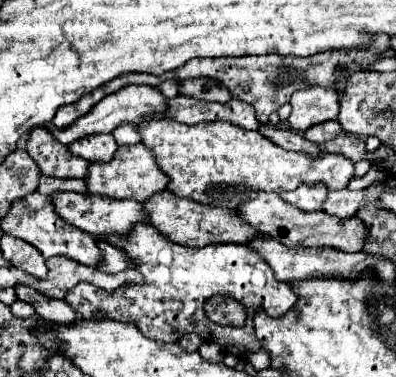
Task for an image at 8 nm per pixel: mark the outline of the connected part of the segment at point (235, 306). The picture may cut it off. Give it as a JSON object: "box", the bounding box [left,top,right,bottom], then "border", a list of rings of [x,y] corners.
{"box":[204,297,247,327],"border":[[[212,297],[204,303],[206,317],[216,325],[230,325],[241,327],[244,325],[247,313],[246,309],[238,301],[230,297]]]}

